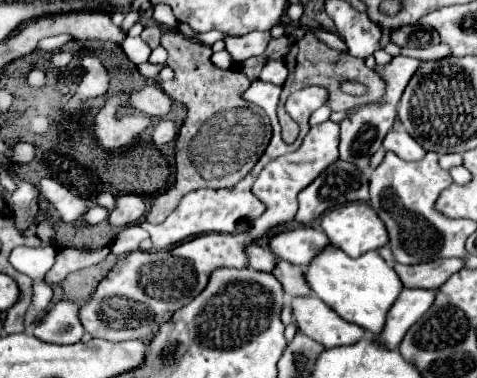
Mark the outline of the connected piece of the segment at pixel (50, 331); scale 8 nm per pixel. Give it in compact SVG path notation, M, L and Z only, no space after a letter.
M71 300L55 302L49 312L35 324L33 334L51 344L75 344L83 338L85 330L79 324L79 306Z

